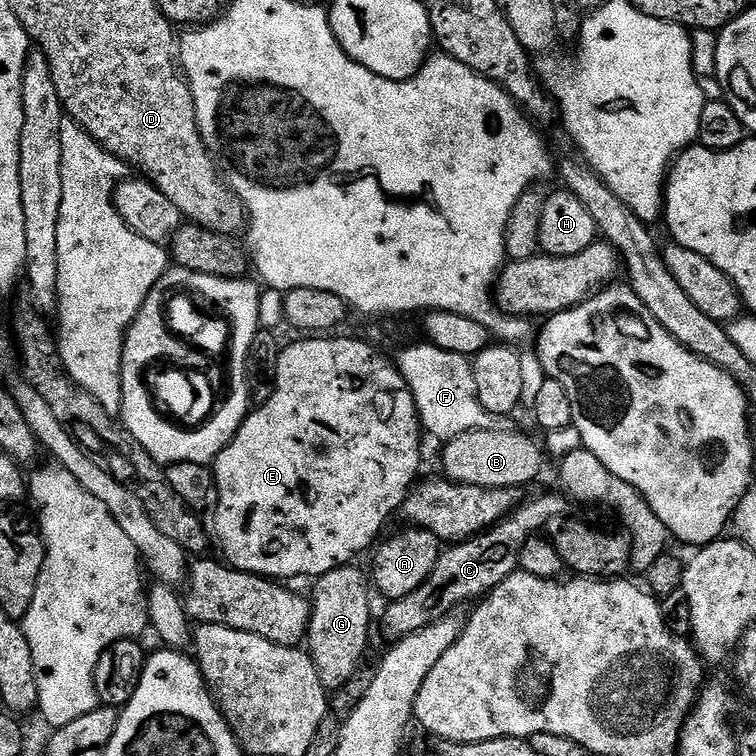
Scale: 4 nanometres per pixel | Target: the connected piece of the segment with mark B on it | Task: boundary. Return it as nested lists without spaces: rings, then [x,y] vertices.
[[[483,428],[477,432],[467,432],[447,441],[444,448],[444,472],[447,479],[458,484],[482,486],[483,488],[523,489],[540,472],[545,453],[541,445],[535,444],[520,432],[496,432]]]

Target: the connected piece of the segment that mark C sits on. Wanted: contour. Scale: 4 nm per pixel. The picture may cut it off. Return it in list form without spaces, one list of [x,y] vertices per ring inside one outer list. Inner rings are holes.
[[[563,495],[536,496],[533,500],[527,500],[525,499],[511,516],[505,516],[499,524],[487,528],[476,536],[471,536],[468,540],[461,540],[459,544],[445,547],[441,551],[430,578],[426,578],[426,582],[422,582],[422,586],[418,586],[418,590],[414,590],[414,594],[406,594],[406,598],[391,601],[387,605],[388,609],[384,612],[384,632],[389,636],[389,641],[395,642],[406,638],[410,634],[430,626],[435,620],[441,620],[443,616],[453,615],[457,610],[460,610],[463,604],[469,603],[468,605],[471,605],[473,602],[479,601],[492,589],[498,587],[502,582],[506,582],[506,578],[510,578],[517,572],[520,566],[522,546],[526,546],[526,542],[539,533],[536,532],[539,528],[540,531],[547,529],[553,520],[563,520],[569,515],[568,507],[570,504]]]

